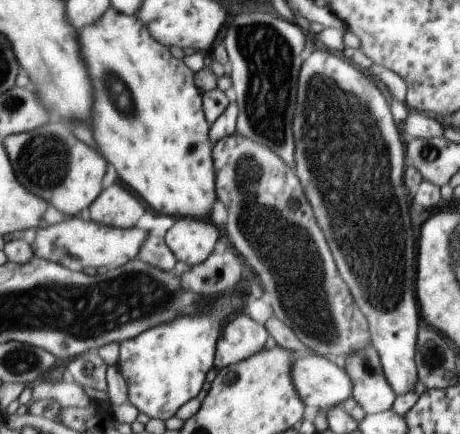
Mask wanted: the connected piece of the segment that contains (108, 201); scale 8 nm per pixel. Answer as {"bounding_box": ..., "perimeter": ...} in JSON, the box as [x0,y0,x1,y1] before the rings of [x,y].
{"bounding_box":[89,181,145,229],"perimeter":[[[117,181],[111,187],[105,188],[104,193],[89,206],[89,211],[90,219],[95,223],[131,229],[143,217],[145,207]]]}

